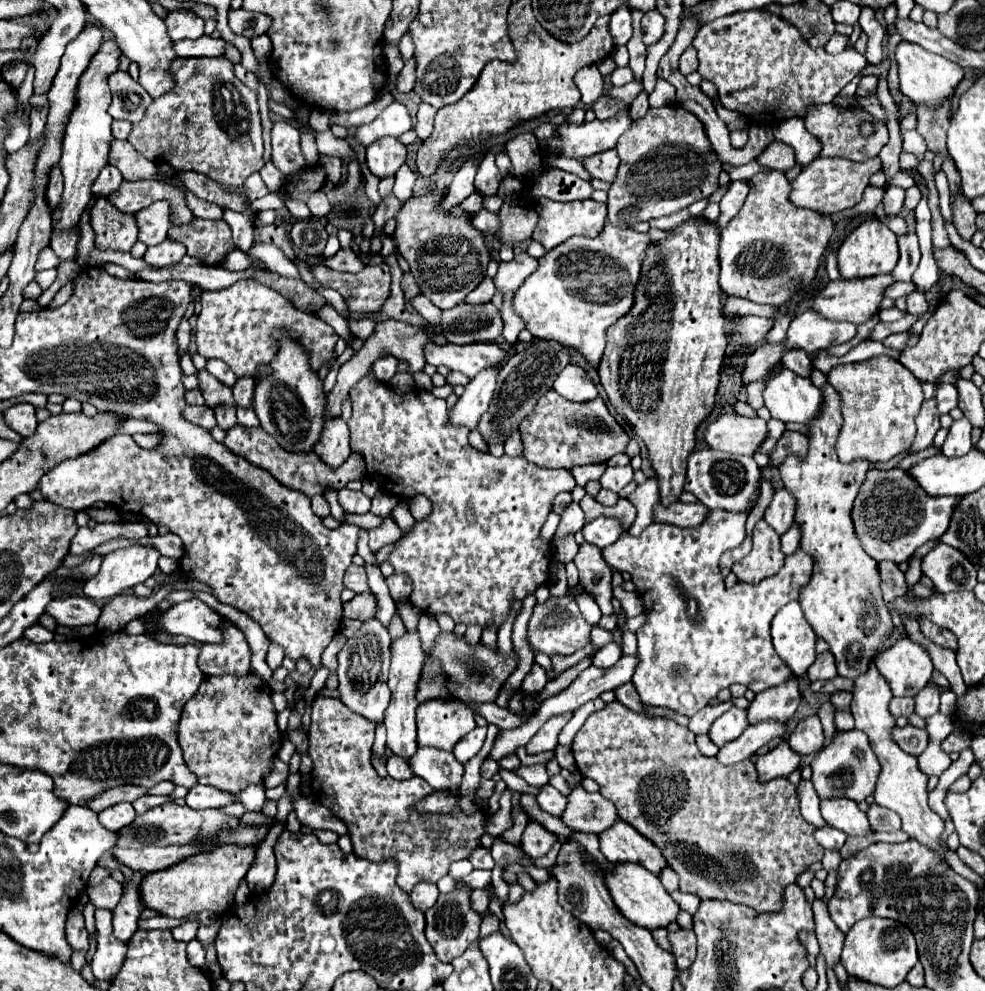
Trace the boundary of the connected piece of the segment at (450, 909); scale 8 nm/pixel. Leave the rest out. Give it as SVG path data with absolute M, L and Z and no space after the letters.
M456 883L456 889L452 893L440 895L436 905L424 913L426 915L426 939L434 947L434 953L438 955L440 961L446 961L446 963L452 961L452 957L462 955L470 943L478 941L482 917L472 909L470 895L472 895L472 889L468 889L464 883Z

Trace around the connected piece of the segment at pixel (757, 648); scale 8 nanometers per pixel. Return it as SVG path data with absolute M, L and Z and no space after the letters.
M712 509L708 513L708 521L704 521L700 529L680 529L668 523L652 523L638 537L626 533L616 543L602 549L602 557L610 567L628 571L632 575L636 593L644 603L644 615L648 617L646 623L636 631L636 657L640 657L640 665L636 665L636 673L632 675L632 683L646 705L670 707L680 715L692 717L696 711L706 707L720 689L726 689L732 683L742 683L754 693L760 693L768 687L784 683L792 675L792 671L784 665L784 661L780 661L780 657L776 657L776 651L772 649L770 621L780 607L800 597L798 593L802 585L808 585L810 581L814 561L810 555L798 549L786 557L786 565L780 569L780 573L760 581L758 585L740 581L732 589L726 589L718 559L726 549L732 549L744 541L746 517L746 513Z

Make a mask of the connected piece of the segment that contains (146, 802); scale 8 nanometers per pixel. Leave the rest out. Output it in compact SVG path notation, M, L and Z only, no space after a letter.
M144 795L144 797L140 797L138 801L134 801L134 809L136 809L136 813L140 815L140 813L144 813L144 811L156 807L156 805L168 803L168 801L170 801L168 795Z

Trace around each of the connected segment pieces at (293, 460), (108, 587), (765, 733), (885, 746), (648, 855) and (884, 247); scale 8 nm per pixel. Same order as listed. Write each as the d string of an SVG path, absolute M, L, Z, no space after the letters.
M236 425L234 429L230 429L222 441L232 453L248 459L252 465L258 465L258 467L264 467L268 473L272 473L272 477L276 477L282 485L290 487L290 489L298 489L302 493L306 493L308 497L316 495L316 493L322 493L324 491L324 485L330 485L334 489L342 489L348 481L352 479L362 479L364 477L364 471L366 471L366 465L364 465L364 459L360 457L360 453L352 453L344 465L340 465L338 469L330 469L326 463L322 463L314 451L302 451L302 453L292 453L292 451L286 451L284 447L278 445L278 441L268 435L264 429L256 427L256 429L246 429L242 425Z
M130 545L108 553L100 571L86 581L84 595L92 599L106 599L118 595L122 589L144 583L158 569L160 551L154 545Z
M758 721L756 725L748 725L746 731L736 741L720 747L716 757L720 763L732 765L752 757L762 745L774 739L784 739L784 735L786 735L784 721Z
M870 665L870 669L854 681L852 695L854 695L854 699L852 699L850 711L856 719L856 729L860 729L868 735L872 751L876 753L880 767L882 767L878 785L874 791L874 801L880 807L886 807L886 809L898 813L902 819L902 831L908 833L910 839L916 839L922 845L928 845L932 851L938 853L938 857L942 861L946 861L948 847L940 843L940 837L944 833L944 821L928 807L928 789L926 789L928 777L924 777L924 773L920 773L918 759L914 755L904 753L890 737L890 731L896 725L894 723L896 719L888 713L888 701L892 699L892 691L888 689L888 683L876 671L876 667Z
M616 819L614 825L598 835L600 851L610 863L638 863L646 867L650 873L658 875L660 869L666 867L662 851L642 837L632 825Z
M868 219L862 221L840 245L838 249L838 269L844 279L854 277L874 277L890 273L896 267L898 261L898 245L896 245L896 233L888 229L888 225L880 219Z

